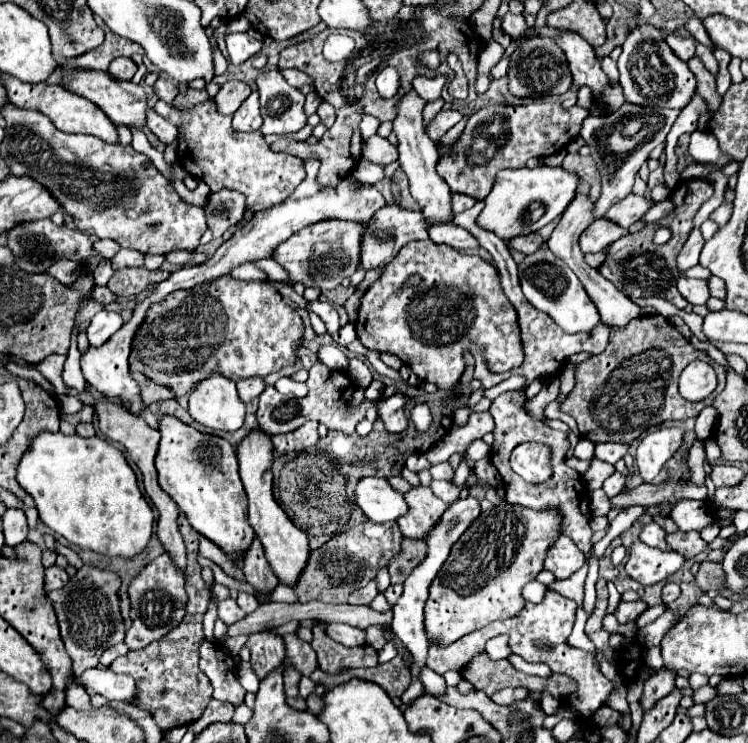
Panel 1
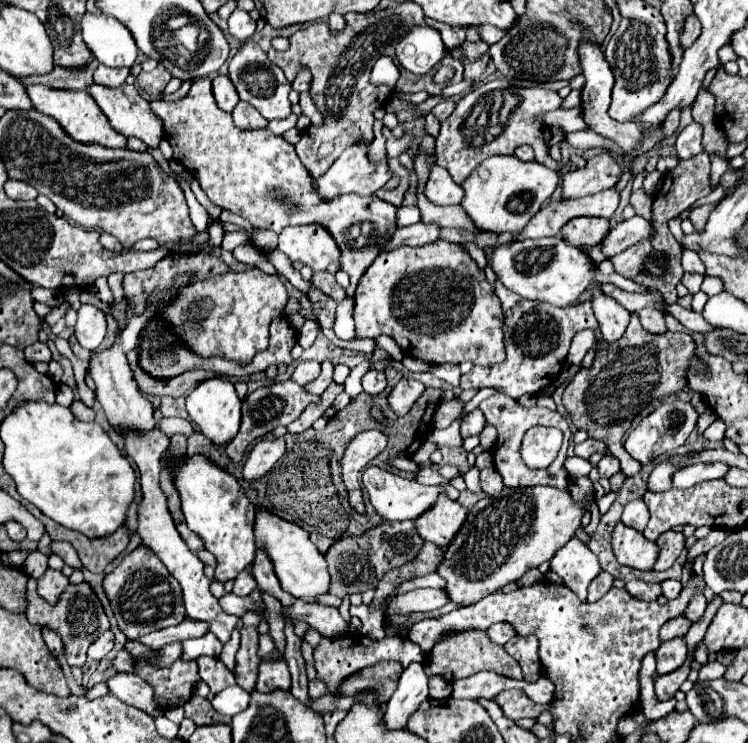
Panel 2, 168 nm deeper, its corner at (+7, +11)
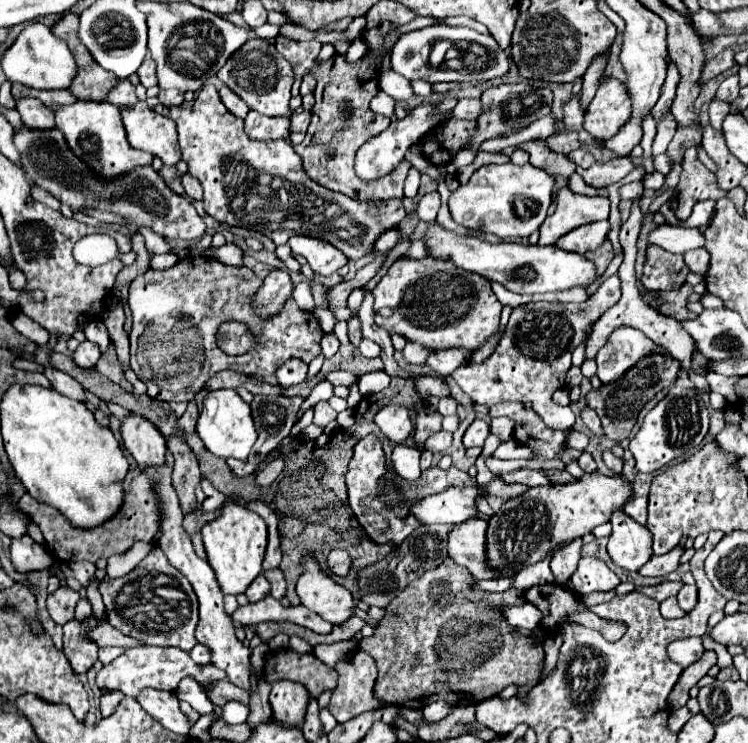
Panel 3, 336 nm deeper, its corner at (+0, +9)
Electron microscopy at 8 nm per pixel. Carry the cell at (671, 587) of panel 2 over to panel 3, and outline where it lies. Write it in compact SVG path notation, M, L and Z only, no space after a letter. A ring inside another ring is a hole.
M685 584L685 586L679 590L677 600L679 600L679 606L681 606L685 612L693 610L693 606L695 606L695 602L697 602L697 586L695 586L695 584L693 584L693 586L687 586L687 584Z

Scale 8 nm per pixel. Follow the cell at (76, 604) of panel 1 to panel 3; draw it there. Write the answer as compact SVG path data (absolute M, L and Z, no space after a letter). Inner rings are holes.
M93 614L85 620L77 620L73 618L71 622L67 622L63 626L65 630L65 638L63 638L63 652L67 656L67 660L71 662L73 670L77 674L83 674L87 672L95 660L97 660L97 646L95 642L87 636L89 630L93 628L99 628L107 622L107 618L95 618Z

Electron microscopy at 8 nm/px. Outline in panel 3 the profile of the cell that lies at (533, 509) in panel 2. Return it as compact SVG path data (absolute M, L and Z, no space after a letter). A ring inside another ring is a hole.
M585 474L573 484L529 488L521 496L503 502L501 510L489 518L485 532L487 566L497 572L499 578L513 578L523 568L547 558L551 550L589 534L599 524L605 524L631 494L633 490L627 480L603 474Z

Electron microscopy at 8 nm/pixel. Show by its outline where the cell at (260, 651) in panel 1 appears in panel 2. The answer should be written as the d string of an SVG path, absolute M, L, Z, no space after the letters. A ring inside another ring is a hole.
M276 660L276 662L260 662L258 670L258 692L274 692L276 688L290 690L290 672L286 660Z

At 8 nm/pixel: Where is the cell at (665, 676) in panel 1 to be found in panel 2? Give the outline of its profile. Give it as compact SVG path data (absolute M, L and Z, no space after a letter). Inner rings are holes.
M672 638L668 642L662 642L656 650L656 662L658 662L658 674L668 674L680 668L686 660L686 642L684 638Z

